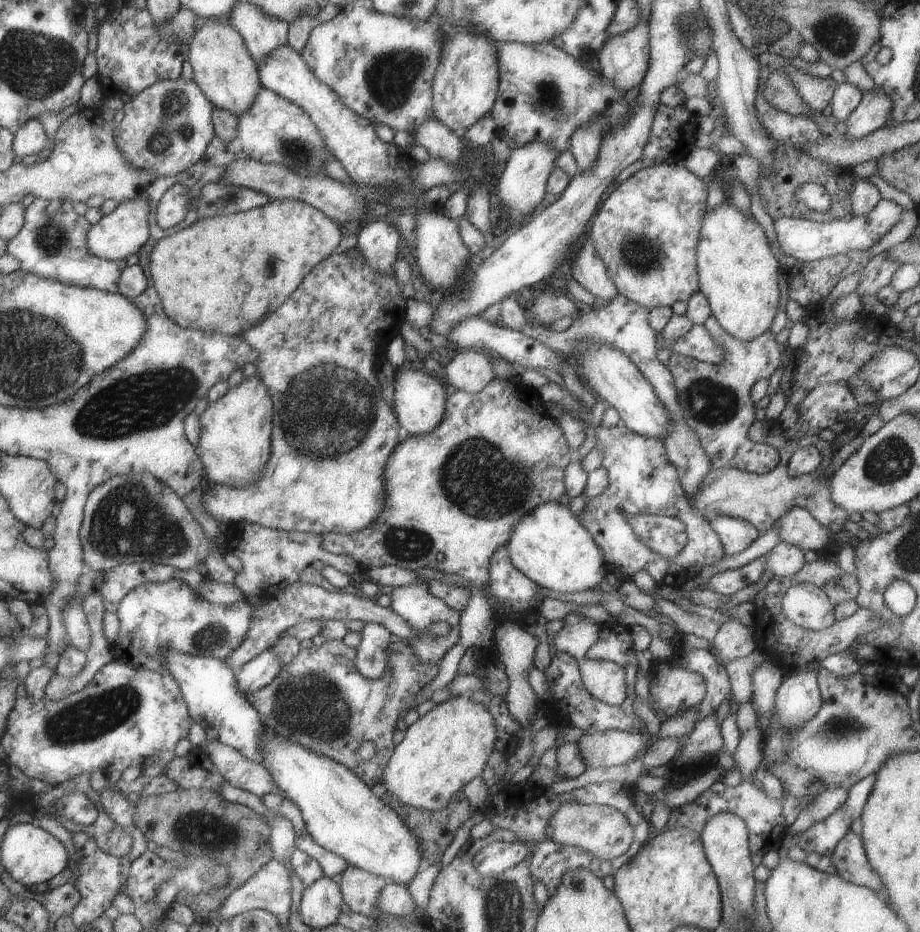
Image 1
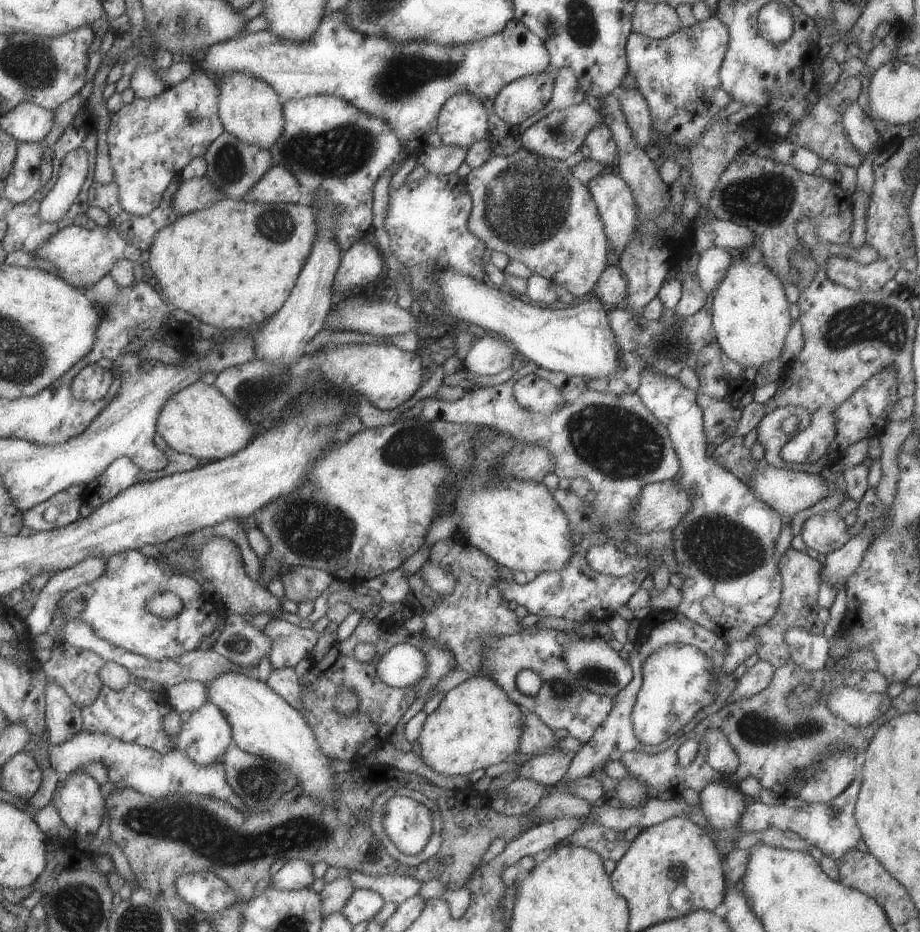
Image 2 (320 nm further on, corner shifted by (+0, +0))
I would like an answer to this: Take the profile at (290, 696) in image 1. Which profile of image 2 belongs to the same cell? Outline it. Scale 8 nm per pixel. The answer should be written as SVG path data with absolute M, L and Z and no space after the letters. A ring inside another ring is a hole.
M362 618L357 623L355 630L345 640L341 642L336 640L323 659L319 662L312 661L311 667L299 678L302 692L300 705L304 710L303 716L318 741L320 751L328 759L350 762L350 760L355 760L357 755L366 755L370 750L381 747L390 740L394 726L399 722L405 710L417 698L421 698L435 689L439 680L455 667L452 653L423 637L424 632L409 633L404 630L402 624L397 624L392 632L387 632L379 627L379 623ZM361 641L373 642L375 647L375 654L365 662L359 662L353 654L354 646ZM405 643L422 652L426 659L424 675L421 675L412 686L390 687L377 676L377 661L388 648ZM341 688L351 689L358 700L358 707L348 715L339 714L334 707L338 690Z

